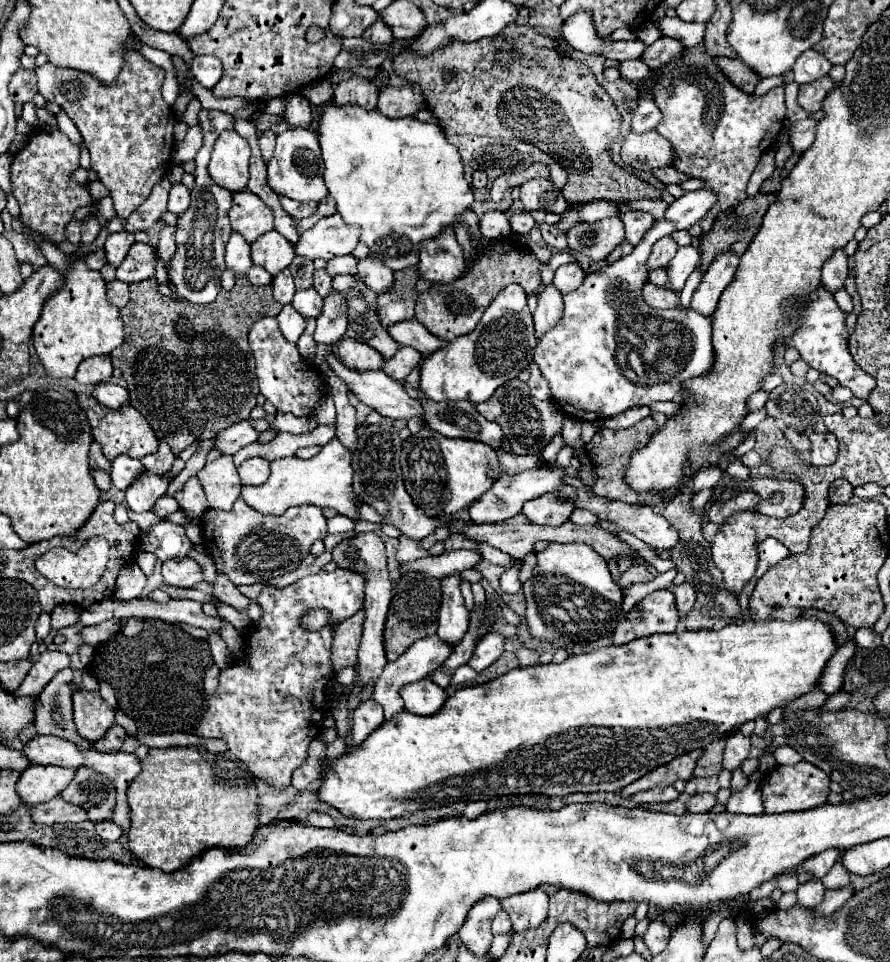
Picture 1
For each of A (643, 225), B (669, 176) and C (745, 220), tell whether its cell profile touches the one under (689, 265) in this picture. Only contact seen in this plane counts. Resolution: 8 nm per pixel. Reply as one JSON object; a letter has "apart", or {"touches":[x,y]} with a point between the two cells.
{"A":"apart","B":"apart","C":{"touches":[699,258]}}

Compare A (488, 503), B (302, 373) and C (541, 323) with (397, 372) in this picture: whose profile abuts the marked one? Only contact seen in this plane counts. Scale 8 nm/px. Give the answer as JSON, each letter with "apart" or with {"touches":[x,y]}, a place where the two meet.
{"A":"apart","B":"apart","C":"apart"}

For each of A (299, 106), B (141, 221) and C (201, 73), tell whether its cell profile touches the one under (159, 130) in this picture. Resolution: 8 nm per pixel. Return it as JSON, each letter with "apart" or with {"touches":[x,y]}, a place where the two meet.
{"A":"apart","B":{"touches":[146,199]},"C":"apart"}

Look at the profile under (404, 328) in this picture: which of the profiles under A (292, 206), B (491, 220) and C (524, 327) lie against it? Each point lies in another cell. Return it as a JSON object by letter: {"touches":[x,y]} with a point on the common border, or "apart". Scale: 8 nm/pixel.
{"A":"apart","B":"apart","C":{"touches":[435,350]}}

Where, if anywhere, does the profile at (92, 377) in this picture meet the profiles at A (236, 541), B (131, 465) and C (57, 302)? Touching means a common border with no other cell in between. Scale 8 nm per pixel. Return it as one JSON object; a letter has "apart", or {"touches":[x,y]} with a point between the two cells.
{"A":"apart","B":"apart","C":{"touches":[86,359]}}

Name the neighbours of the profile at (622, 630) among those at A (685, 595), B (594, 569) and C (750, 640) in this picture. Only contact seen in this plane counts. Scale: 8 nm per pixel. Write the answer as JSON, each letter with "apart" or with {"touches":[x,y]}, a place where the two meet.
{"A":{"touches":[675,603]},"B":{"touches":[616,625]},"C":{"touches":[644,637]}}

